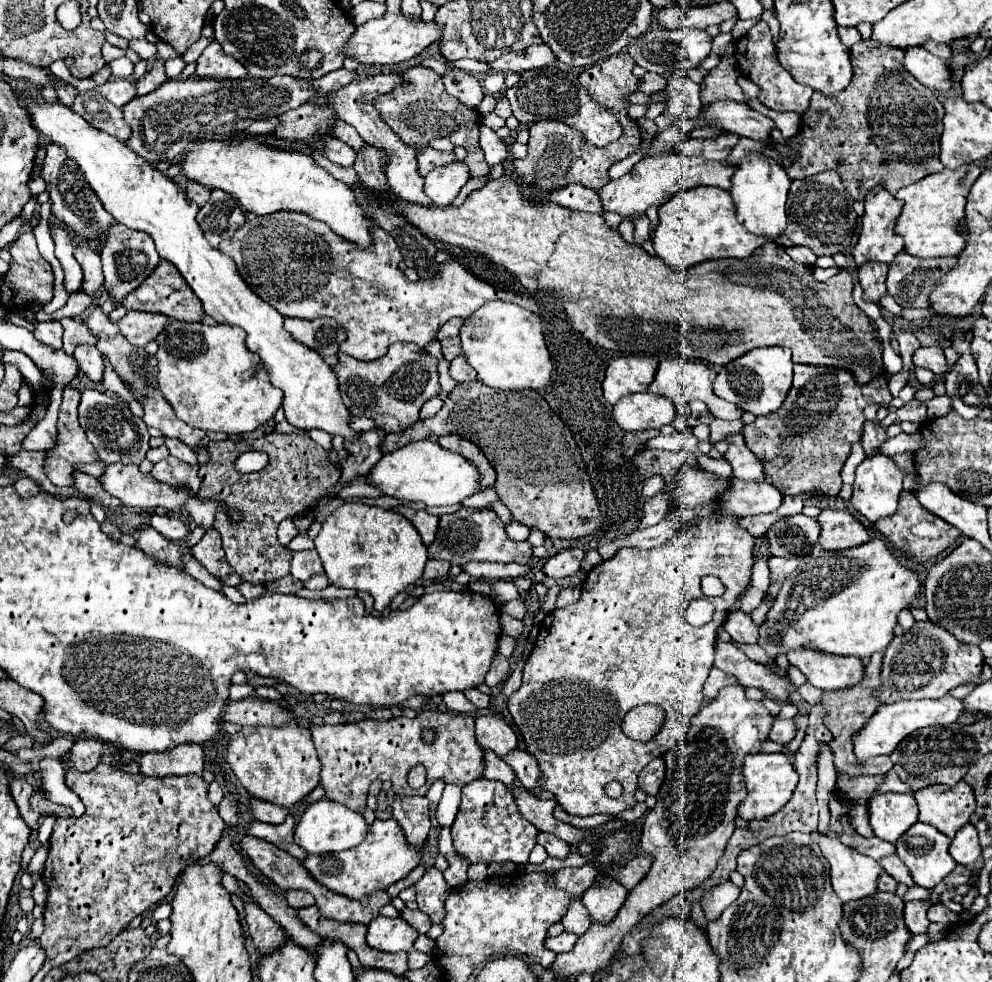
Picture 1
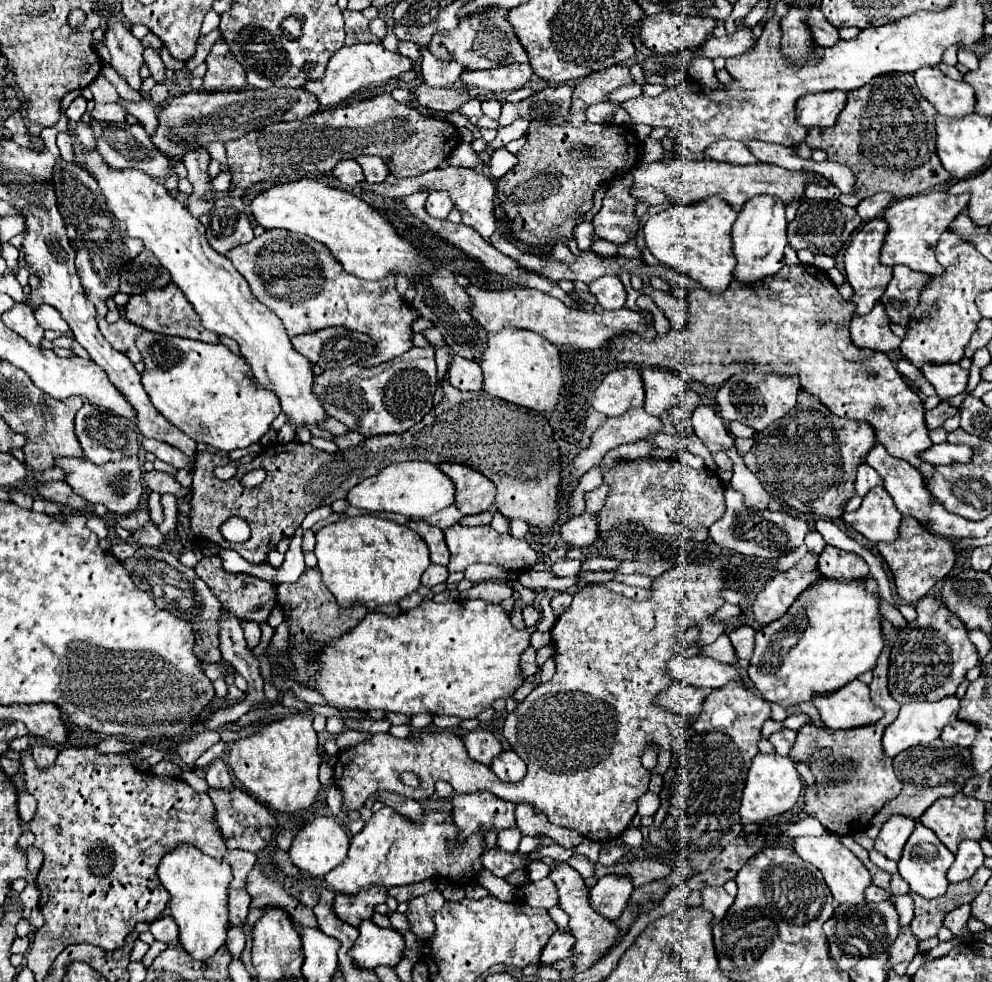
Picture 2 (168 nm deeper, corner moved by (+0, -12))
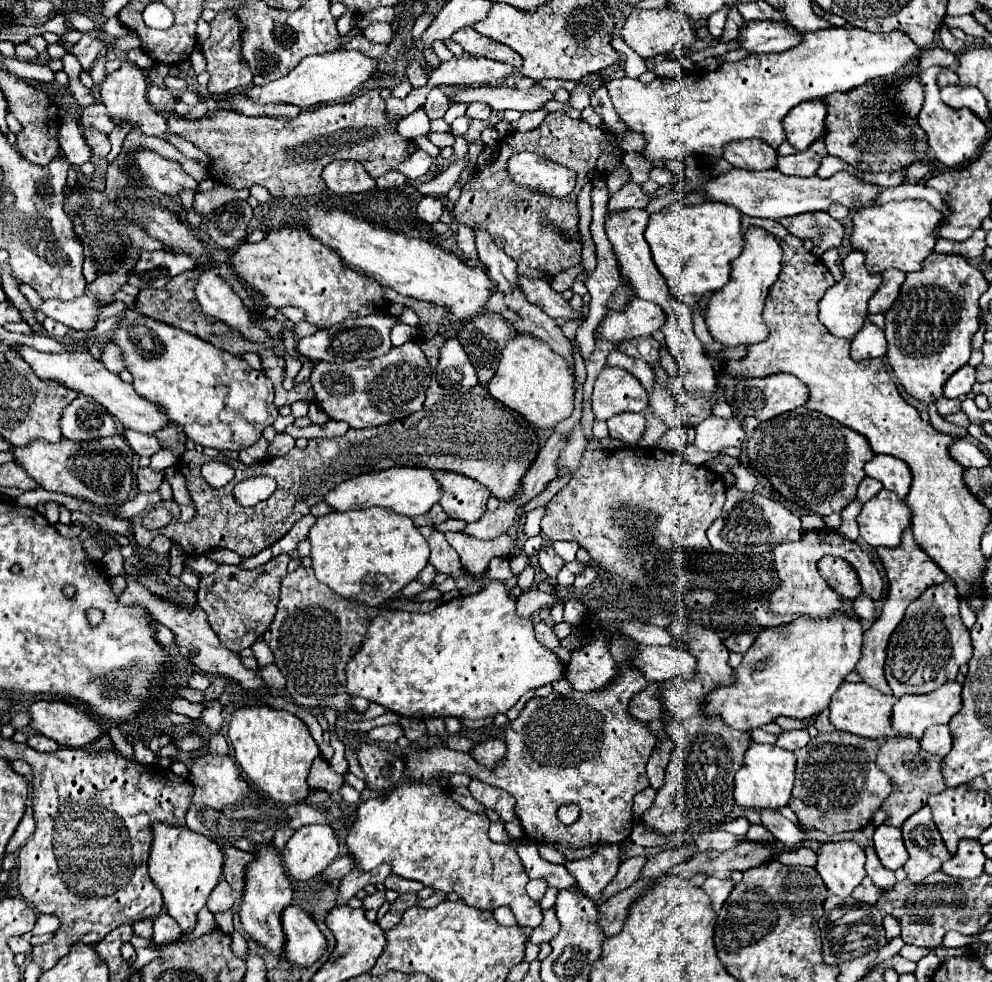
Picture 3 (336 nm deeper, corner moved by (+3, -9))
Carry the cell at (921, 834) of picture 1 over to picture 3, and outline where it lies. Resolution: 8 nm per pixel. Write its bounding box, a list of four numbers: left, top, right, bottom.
[904,806,950,884]

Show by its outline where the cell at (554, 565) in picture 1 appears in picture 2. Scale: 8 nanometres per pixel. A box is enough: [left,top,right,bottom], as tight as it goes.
[551,559,581,577]

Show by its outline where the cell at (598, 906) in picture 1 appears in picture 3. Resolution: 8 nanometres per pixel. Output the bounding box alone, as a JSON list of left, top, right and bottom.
[602,856,646,902]

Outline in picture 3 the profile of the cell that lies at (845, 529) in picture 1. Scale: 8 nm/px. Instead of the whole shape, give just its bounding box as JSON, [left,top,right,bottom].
[818,556,862,600]

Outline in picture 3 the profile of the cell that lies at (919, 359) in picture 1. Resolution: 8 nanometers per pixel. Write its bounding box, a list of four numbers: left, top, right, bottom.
[942,364,976,398]

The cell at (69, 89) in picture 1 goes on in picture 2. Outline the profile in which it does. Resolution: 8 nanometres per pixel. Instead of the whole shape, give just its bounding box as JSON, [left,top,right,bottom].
[67,97,87,121]

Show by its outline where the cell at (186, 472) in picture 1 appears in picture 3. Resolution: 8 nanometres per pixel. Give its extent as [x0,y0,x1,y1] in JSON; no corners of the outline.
[136,468,164,492]

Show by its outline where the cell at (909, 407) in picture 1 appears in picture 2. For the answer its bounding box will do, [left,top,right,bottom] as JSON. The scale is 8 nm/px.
[925,403,959,429]

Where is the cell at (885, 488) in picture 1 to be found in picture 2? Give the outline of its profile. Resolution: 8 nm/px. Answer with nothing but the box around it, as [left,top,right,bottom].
[841,487,903,543]

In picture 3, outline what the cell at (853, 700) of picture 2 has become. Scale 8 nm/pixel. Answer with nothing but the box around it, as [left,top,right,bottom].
[830,682,896,740]

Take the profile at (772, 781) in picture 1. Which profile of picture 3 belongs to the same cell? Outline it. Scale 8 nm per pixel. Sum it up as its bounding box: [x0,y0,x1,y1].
[734,744,796,810]

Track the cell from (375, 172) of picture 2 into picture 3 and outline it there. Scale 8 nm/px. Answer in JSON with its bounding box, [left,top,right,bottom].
[376,170,406,188]

